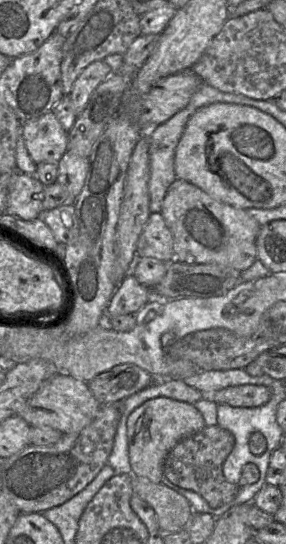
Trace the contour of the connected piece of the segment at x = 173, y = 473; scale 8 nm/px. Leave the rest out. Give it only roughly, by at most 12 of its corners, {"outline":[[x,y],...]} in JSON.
{"outline":[[218,425],[184,437],[164,476],[210,507],[233,501],[222,467],[235,445]]}

